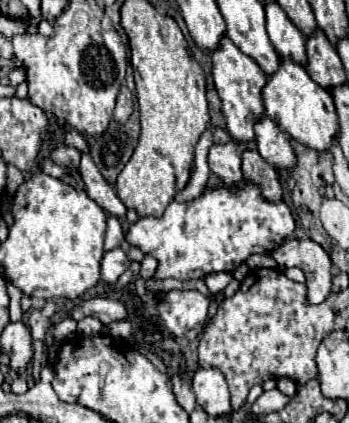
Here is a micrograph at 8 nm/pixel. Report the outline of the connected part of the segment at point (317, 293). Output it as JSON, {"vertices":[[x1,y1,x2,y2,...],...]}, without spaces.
{"vertices":[[309,237,287,239,269,255,277,261,281,269,299,267,305,273,307,277,305,285,309,289,309,303,317,305,327,299,327,295,331,293,333,263,331,263,329,253,319,243,309,241]]}

